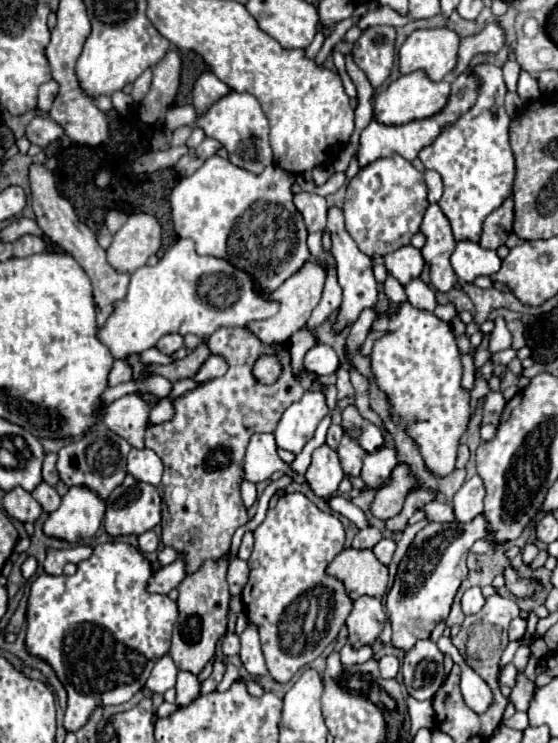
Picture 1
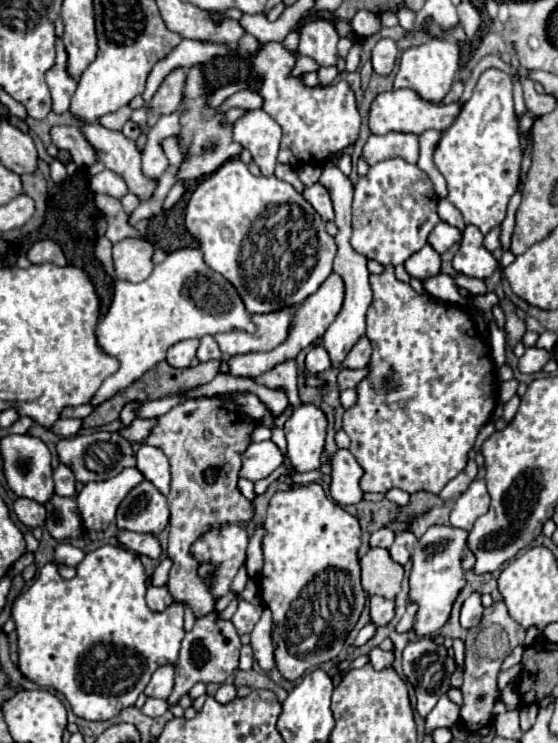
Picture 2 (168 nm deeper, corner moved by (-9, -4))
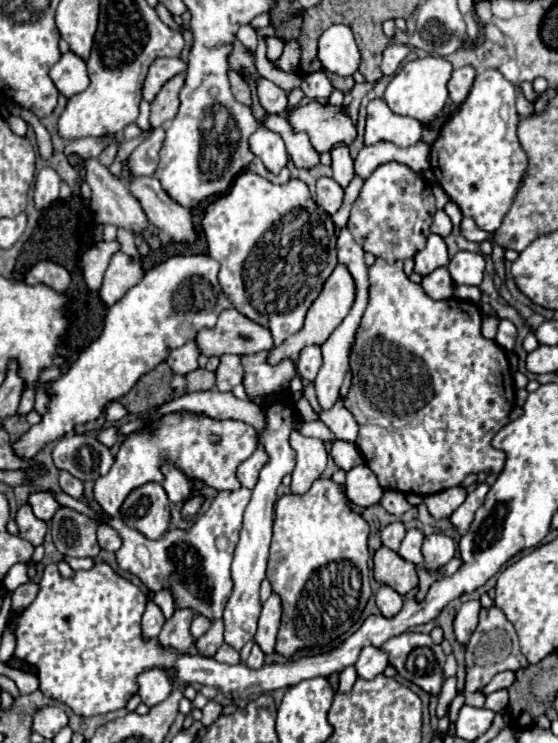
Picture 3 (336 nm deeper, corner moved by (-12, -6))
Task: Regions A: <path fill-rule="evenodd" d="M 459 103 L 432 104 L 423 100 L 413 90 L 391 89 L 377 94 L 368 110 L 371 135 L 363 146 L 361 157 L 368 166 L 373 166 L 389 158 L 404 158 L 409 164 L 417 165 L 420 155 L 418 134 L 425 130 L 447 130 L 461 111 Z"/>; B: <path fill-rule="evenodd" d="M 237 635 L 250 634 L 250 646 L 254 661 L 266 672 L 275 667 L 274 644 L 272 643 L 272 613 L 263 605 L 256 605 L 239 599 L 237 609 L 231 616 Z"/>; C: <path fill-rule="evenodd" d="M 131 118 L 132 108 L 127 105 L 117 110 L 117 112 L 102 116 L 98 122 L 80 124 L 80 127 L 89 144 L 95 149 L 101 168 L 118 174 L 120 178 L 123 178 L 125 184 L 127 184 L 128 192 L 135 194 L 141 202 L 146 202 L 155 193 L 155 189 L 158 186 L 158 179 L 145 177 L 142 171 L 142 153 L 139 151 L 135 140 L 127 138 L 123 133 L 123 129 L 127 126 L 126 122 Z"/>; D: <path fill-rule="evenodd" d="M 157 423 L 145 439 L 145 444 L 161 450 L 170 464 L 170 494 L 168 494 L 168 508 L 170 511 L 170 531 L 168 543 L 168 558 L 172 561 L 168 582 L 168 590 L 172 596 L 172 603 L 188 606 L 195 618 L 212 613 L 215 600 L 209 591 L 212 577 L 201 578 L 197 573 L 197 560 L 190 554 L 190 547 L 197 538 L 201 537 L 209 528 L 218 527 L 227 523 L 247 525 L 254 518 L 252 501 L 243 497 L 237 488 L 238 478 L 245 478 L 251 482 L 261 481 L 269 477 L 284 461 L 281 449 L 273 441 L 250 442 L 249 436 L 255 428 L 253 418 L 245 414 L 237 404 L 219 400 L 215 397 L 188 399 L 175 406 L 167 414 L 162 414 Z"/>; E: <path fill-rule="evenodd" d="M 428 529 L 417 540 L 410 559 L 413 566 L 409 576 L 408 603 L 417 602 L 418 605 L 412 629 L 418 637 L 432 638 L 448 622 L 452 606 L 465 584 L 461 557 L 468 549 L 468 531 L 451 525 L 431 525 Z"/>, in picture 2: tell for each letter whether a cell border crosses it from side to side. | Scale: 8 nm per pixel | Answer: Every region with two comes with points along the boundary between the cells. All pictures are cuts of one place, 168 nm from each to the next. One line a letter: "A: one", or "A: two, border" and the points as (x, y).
A: two, border (371, 134), (401, 131), (417, 135)
B: two, border (263, 606), (257, 620), (250, 633)
C: two, border (98, 123), (109, 129), (122, 131)
D: two, border (251, 442), (240, 456), (239, 477)
E: one

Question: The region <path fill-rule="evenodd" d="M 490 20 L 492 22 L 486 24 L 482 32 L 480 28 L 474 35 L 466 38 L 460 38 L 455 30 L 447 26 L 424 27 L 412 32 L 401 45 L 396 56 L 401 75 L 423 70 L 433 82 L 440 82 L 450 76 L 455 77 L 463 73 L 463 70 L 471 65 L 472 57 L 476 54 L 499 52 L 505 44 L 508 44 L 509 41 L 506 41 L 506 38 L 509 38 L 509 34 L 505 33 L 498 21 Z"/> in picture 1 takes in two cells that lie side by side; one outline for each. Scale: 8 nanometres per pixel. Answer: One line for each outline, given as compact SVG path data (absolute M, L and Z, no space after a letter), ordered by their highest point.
M490 20L492 22L486 24L482 32L480 28L474 35L461 38L457 64L452 77L463 73L463 70L471 65L472 57L476 54L499 52L505 44L508 44L506 38L509 38L509 34L505 33L498 21Z
M447 26L424 27L412 32L401 45L396 56L401 75L415 72L415 70L423 70L433 82L450 78L454 68L456 68L460 41L458 33Z

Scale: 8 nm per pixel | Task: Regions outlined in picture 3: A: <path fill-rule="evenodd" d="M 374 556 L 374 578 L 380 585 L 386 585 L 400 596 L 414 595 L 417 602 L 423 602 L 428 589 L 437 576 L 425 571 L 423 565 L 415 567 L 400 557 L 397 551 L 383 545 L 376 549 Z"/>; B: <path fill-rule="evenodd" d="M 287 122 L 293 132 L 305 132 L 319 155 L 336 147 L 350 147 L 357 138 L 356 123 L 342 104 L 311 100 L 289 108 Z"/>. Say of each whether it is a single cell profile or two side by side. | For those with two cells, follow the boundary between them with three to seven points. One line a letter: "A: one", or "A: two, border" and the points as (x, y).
A: two, border (415, 567), (417, 586), (413, 594)
B: one

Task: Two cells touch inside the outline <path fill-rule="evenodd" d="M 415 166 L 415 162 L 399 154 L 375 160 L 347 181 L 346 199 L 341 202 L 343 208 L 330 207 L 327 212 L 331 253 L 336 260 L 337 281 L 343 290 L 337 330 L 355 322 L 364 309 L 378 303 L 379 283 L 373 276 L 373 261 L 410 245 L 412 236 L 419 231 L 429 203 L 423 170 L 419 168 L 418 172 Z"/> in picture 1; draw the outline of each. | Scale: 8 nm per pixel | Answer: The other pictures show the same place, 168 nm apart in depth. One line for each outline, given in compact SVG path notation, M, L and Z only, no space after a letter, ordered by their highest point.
M393 154L368 164L347 181L346 199L341 202L346 230L361 253L373 260L410 245L412 236L419 231L429 203L423 170L419 168L418 172L415 166L415 162Z
M330 207L327 212L327 231L331 233L331 253L336 260L337 281L343 290L335 328L341 330L346 324L353 323L364 309L375 307L379 299L379 283L373 276L373 259L361 253L356 242L352 241L346 230L345 219L341 209Z

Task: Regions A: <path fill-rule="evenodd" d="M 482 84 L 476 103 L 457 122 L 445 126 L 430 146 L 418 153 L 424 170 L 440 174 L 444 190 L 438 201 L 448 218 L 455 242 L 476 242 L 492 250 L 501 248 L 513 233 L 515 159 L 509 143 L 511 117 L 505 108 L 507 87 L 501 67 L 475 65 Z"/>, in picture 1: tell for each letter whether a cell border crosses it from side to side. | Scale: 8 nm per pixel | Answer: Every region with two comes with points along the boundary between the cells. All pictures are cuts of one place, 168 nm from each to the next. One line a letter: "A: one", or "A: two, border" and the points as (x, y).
A: two, border (512, 195), (483, 221), (480, 242)

